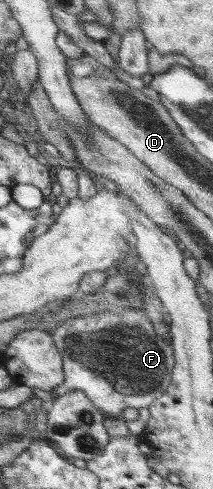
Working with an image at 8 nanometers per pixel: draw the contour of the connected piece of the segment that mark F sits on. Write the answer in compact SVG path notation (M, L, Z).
M142 310L127 312L100 312L99 314L83 314L79 318L66 320L50 332L59 352L62 353L62 369L64 381L54 388L54 396L63 396L73 391L83 391L93 405L105 416L120 417L125 409L149 408L169 386L174 367L172 346L159 336Z

